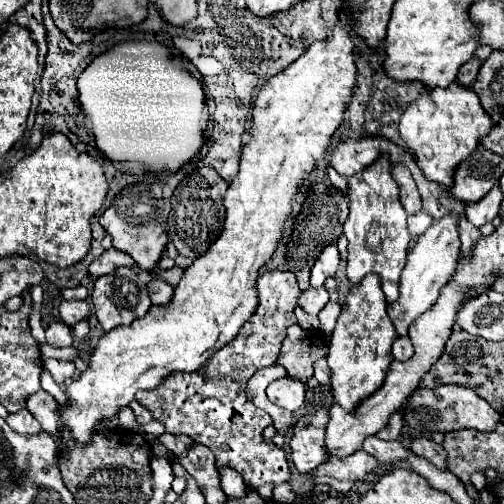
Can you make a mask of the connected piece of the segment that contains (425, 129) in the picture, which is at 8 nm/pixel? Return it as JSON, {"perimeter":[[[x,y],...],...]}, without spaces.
{"perimeter":[[[456,82],[450,84],[450,88],[434,88],[428,90],[428,94],[424,94],[424,98],[418,98],[416,102],[412,102],[406,112],[400,118],[400,136],[402,140],[408,144],[410,152],[414,152],[416,156],[416,164],[422,170],[424,178],[430,182],[436,182],[442,186],[442,190],[450,190],[454,184],[454,172],[458,168],[460,162],[464,162],[480,144],[480,138],[484,138],[492,128],[492,120],[490,116],[484,112],[484,108],[480,106],[478,96],[470,90],[464,88]]]}

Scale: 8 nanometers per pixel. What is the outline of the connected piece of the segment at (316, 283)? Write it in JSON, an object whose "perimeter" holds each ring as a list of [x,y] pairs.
{"perimeter":[[[334,244],[326,246],[326,248],[320,252],[320,256],[316,258],[314,266],[312,266],[310,286],[312,286],[312,288],[324,286],[324,280],[326,280],[328,276],[334,276],[334,274],[336,274],[338,264],[340,264],[340,252],[336,250]]]}

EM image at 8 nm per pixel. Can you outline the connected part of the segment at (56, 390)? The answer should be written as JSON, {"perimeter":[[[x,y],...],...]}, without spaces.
{"perimeter":[[[44,368],[42,370],[42,376],[40,376],[40,380],[42,380],[42,388],[48,392],[48,394],[52,394],[54,398],[56,398],[56,402],[58,404],[64,404],[64,400],[66,400],[66,396],[64,396],[64,390],[52,380],[52,376],[50,376],[50,372]]]}

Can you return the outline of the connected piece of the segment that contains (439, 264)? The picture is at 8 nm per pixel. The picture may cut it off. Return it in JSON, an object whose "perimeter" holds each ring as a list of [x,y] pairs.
{"perimeter":[[[450,212],[448,216],[436,220],[414,244],[414,248],[408,252],[408,262],[402,272],[400,280],[400,296],[396,302],[388,304],[388,316],[398,332],[398,336],[408,334],[408,326],[426,312],[440,294],[440,288],[452,278],[456,264],[460,256],[460,238],[458,238],[458,216]]]}

